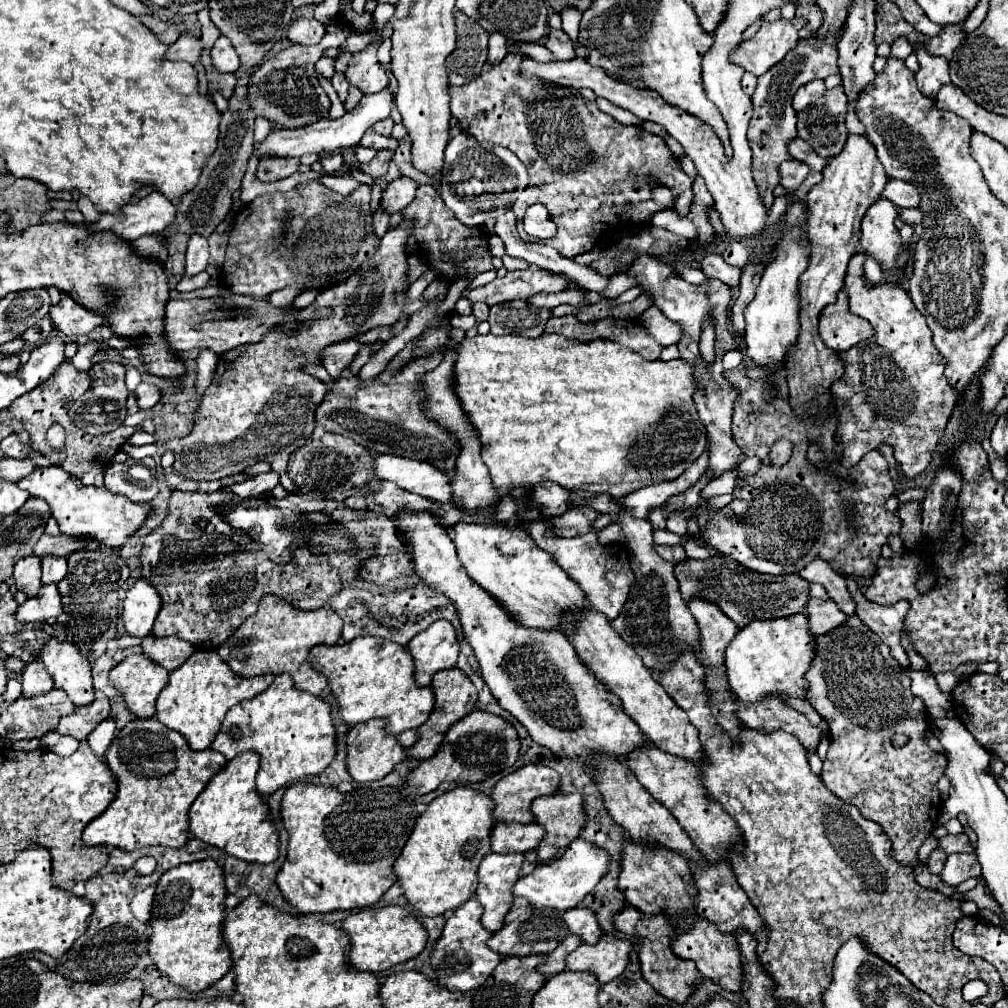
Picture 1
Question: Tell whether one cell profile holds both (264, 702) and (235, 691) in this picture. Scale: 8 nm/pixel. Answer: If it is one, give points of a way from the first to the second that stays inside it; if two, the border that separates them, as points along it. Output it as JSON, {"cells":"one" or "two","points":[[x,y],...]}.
{"cells":"two","points":[[210,748],[227,711],[231,707],[247,699],[252,699],[265,691],[273,683],[275,676]]}

